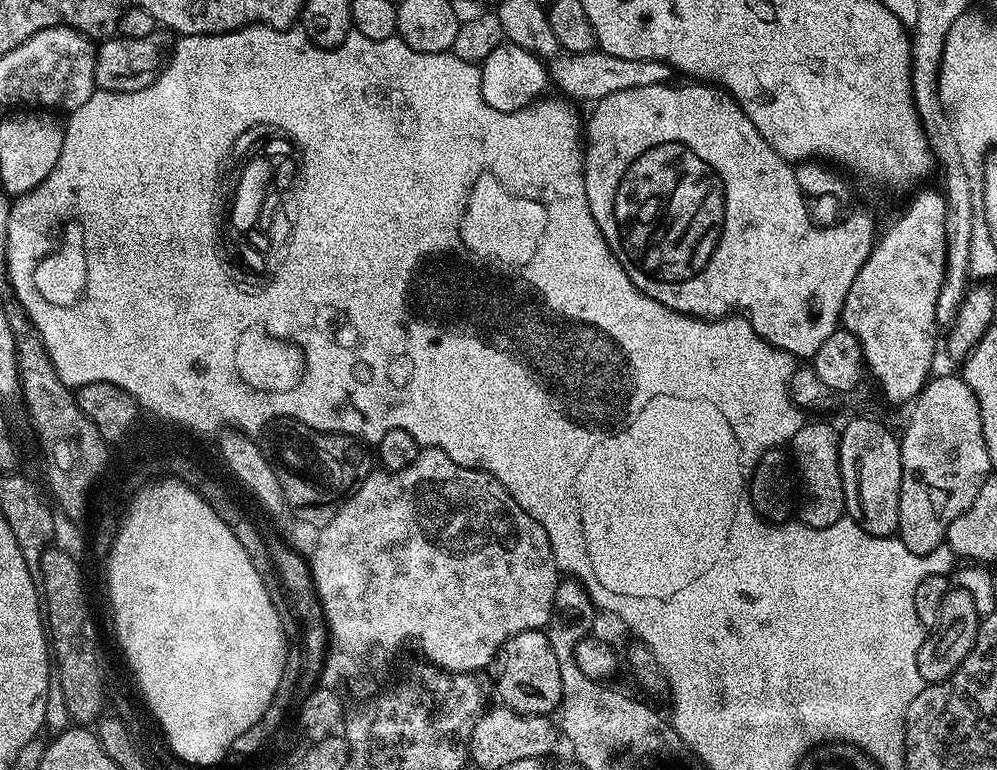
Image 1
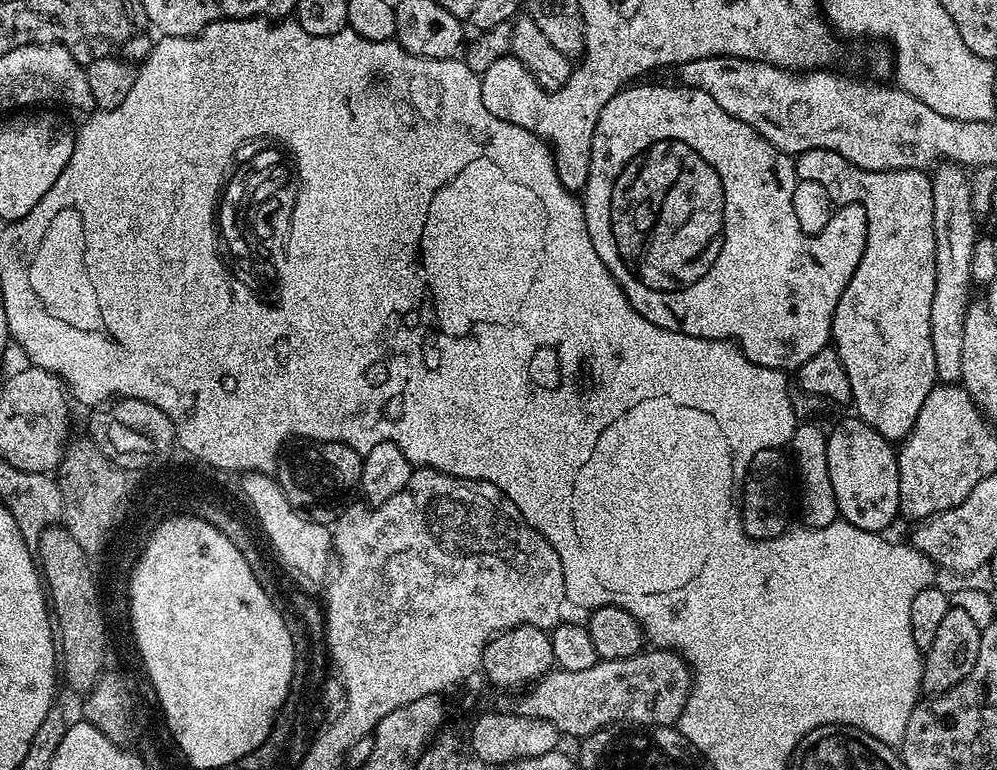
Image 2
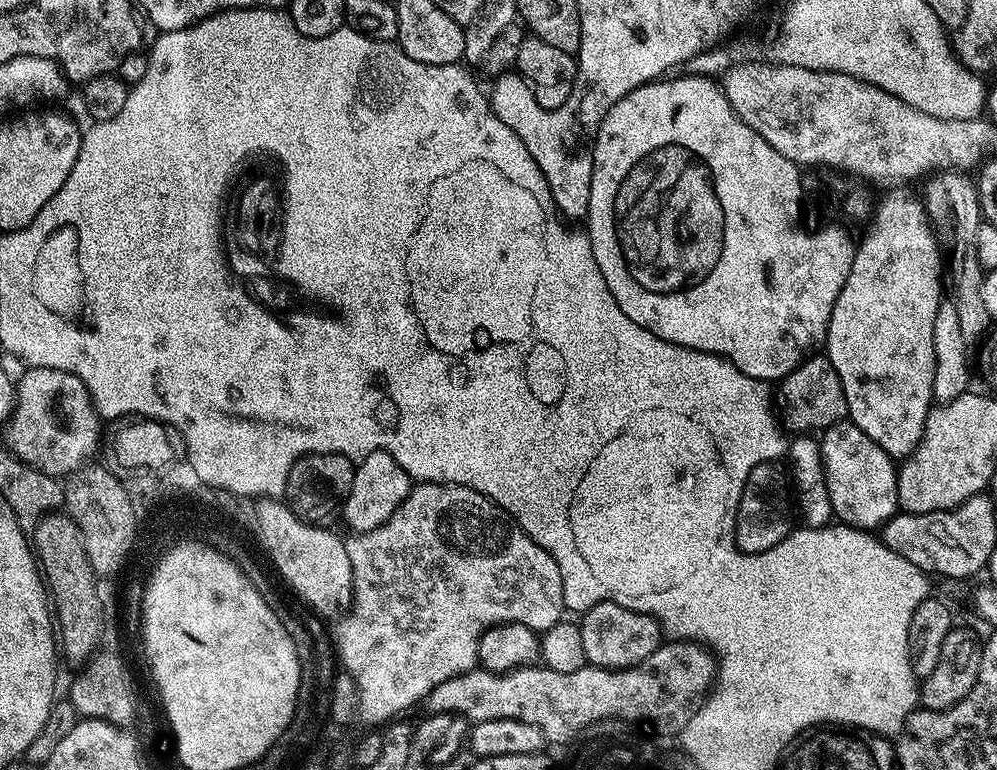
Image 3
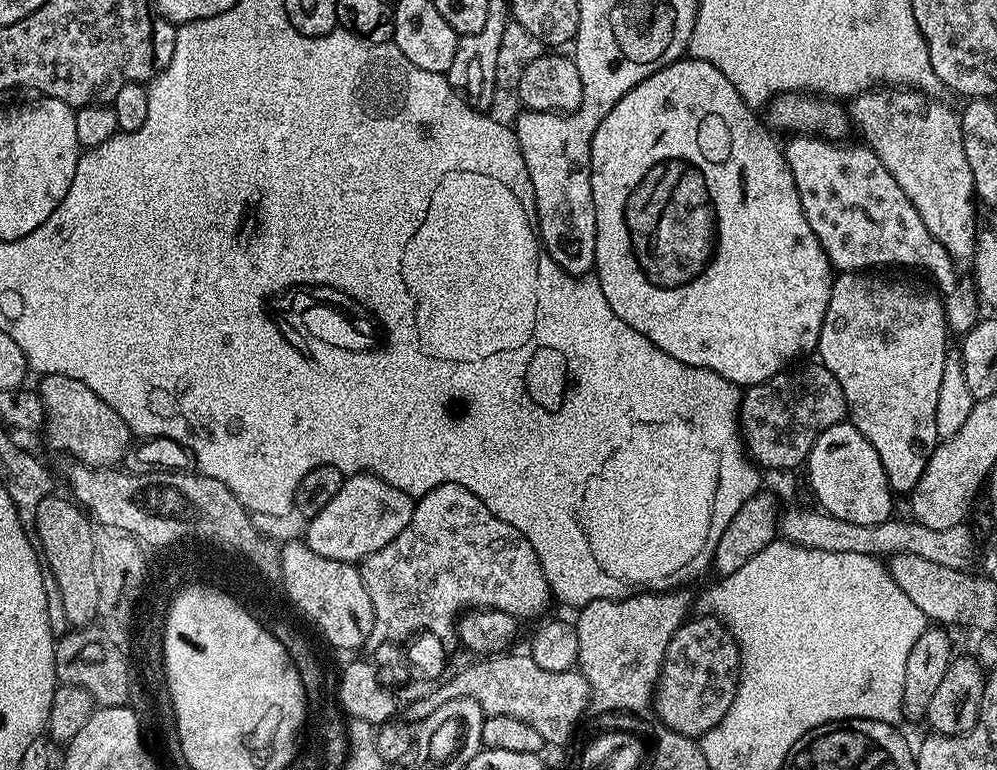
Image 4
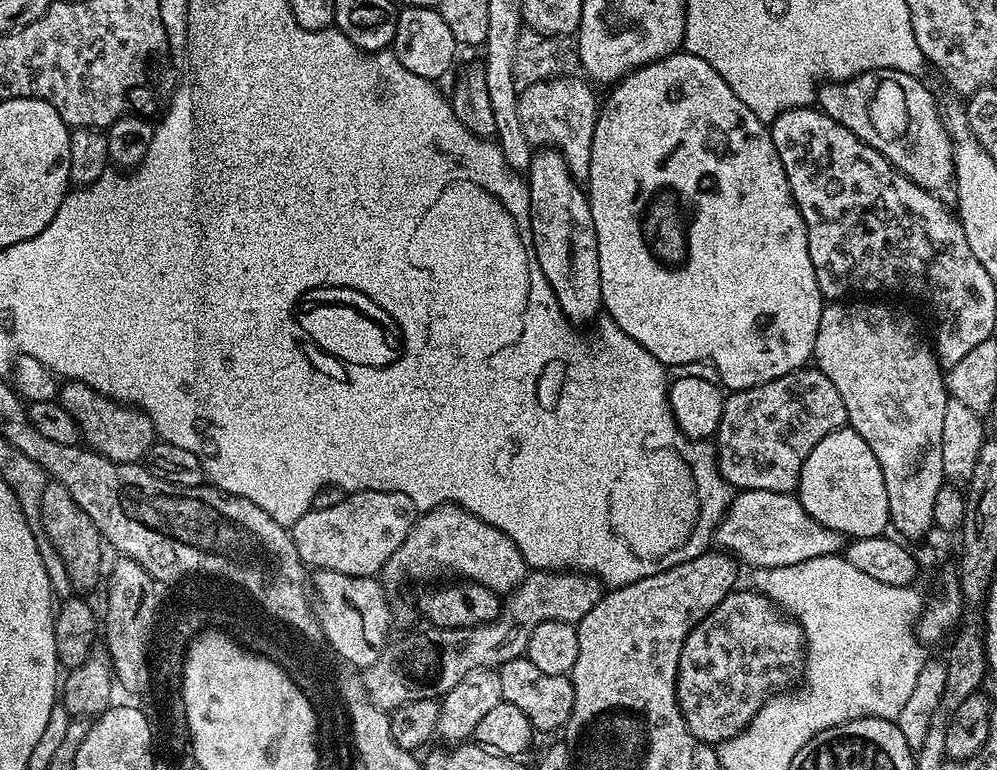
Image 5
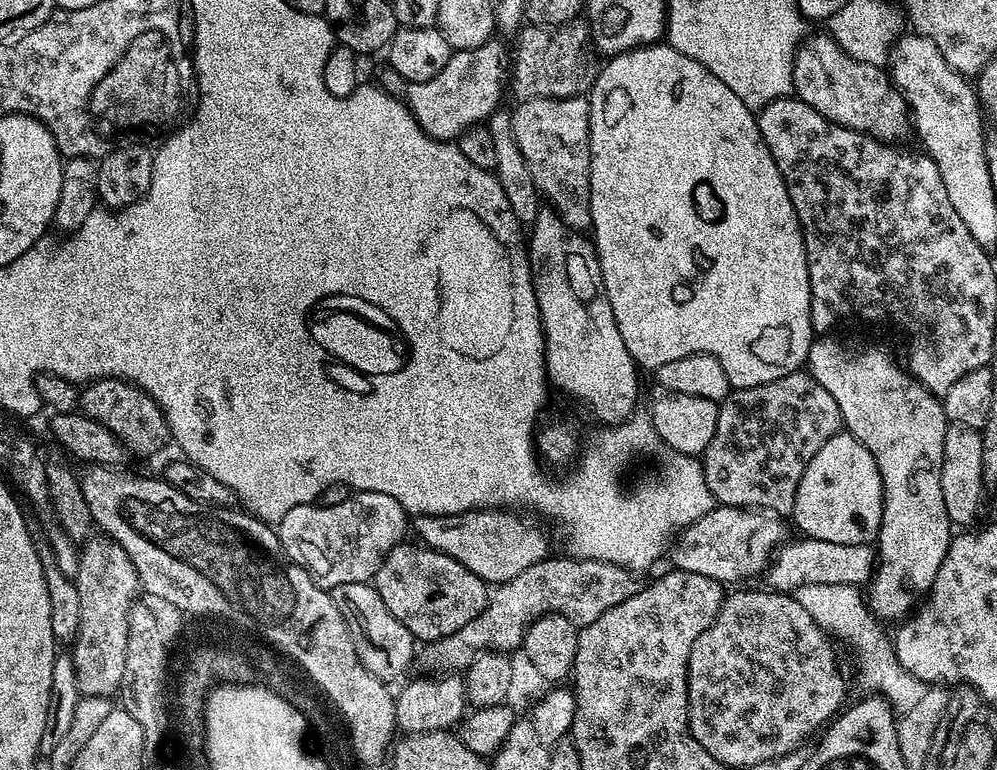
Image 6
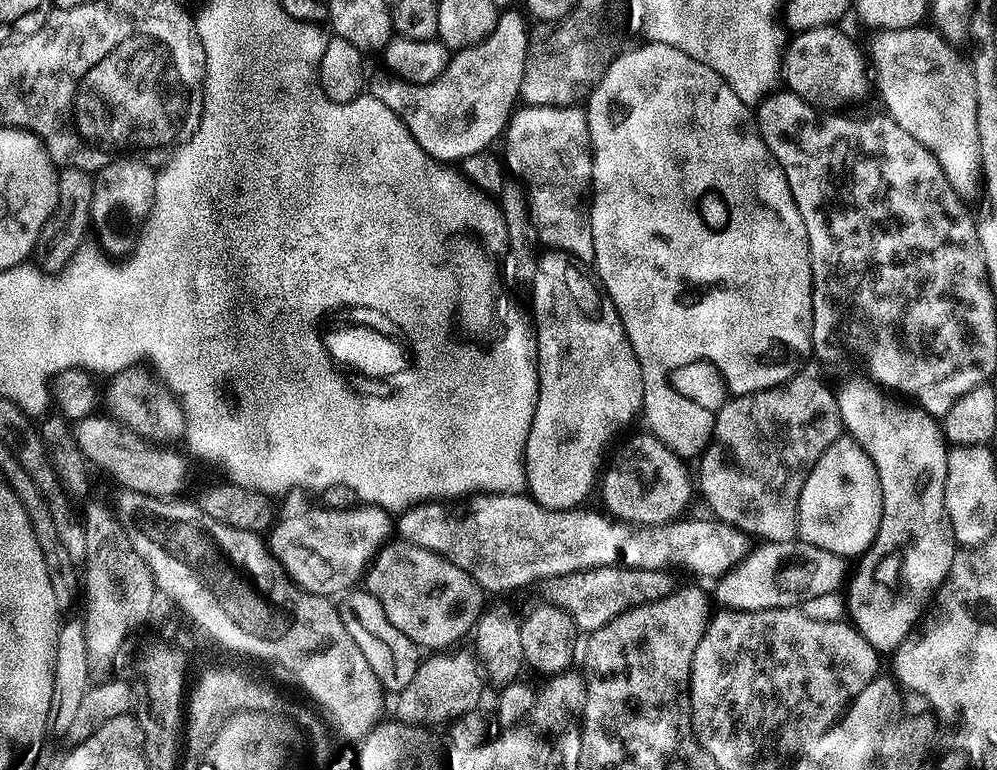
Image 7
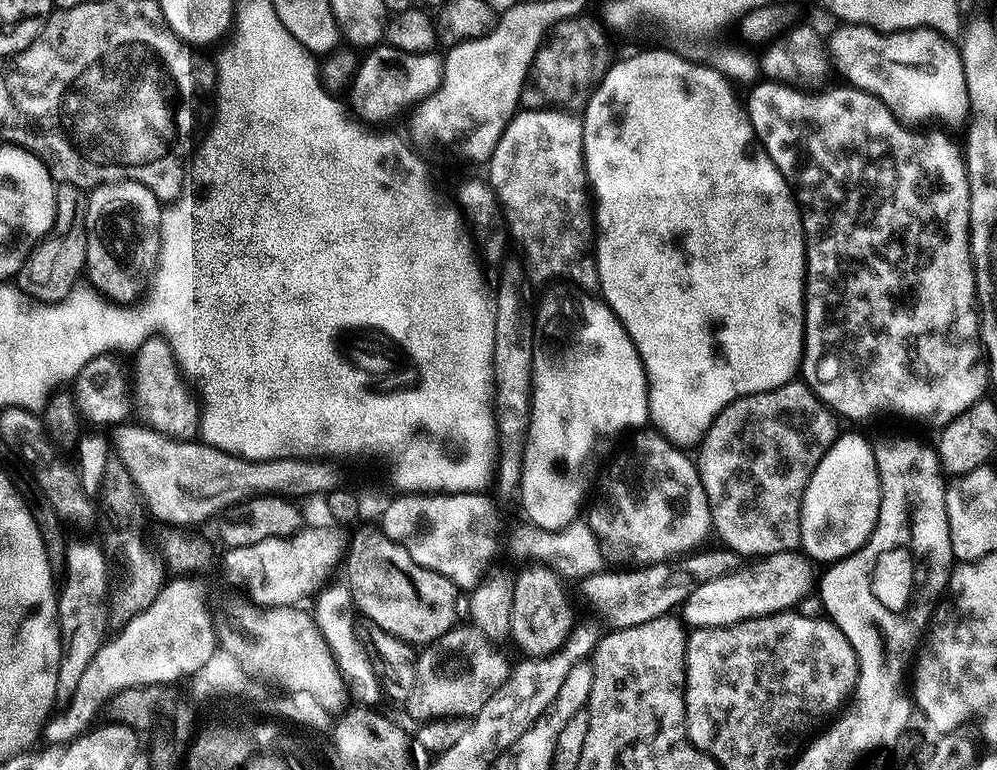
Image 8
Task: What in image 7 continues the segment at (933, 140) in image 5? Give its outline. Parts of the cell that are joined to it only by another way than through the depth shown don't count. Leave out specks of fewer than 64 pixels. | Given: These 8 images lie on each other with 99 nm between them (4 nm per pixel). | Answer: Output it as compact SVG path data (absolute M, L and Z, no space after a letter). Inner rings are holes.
M831 24L822 25L818 29L810 29L805 32L797 32L791 38L792 41L785 43L780 58L779 79L787 91L792 92L798 98L802 98L808 104L814 104L824 110L832 110L836 104L846 104L850 100L856 100L870 92L870 80L866 75L866 64L860 61L856 48L844 32L839 32L839 27Z

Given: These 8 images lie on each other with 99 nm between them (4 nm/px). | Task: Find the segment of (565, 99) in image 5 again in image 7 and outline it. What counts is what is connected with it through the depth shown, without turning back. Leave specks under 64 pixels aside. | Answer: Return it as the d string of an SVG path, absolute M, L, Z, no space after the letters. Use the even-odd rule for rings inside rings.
M531 106L517 107L513 112L511 120L508 121L507 128L504 129L502 137L502 145L504 144L504 154L502 153L503 163L506 165L507 171L517 176L517 181L528 183L526 185L527 210L528 216L532 220L533 228L536 231L537 241L548 250L555 250L564 253L565 256L576 262L595 261L594 254L594 238L592 237L592 221L590 219L589 209L586 207L586 193L589 191L592 183L592 146L588 142L588 117L579 107L571 108L534 108Z

